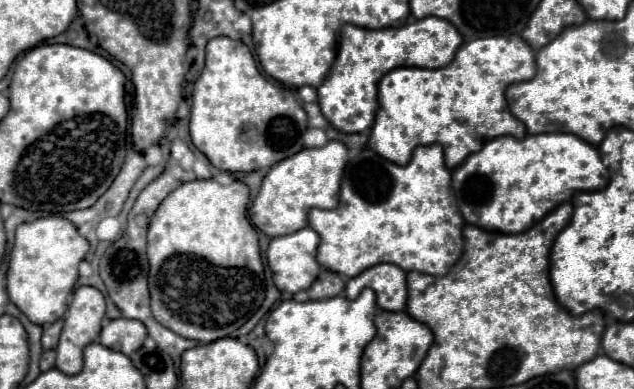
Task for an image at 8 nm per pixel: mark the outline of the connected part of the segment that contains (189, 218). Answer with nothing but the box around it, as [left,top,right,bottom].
[147,171,263,343]

